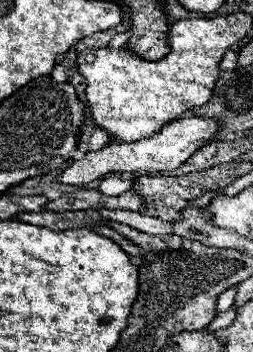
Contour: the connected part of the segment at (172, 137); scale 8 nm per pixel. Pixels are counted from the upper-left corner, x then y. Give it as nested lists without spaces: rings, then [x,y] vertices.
[[[185,117],[185,119],[175,119],[161,127],[161,131],[153,133],[151,137],[145,137],[141,141],[133,143],[109,143],[107,147],[99,151],[89,151],[83,159],[73,161],[59,177],[59,183],[65,185],[87,185],[93,179],[101,179],[107,173],[161,173],[161,171],[173,171],[177,169],[183,161],[187,161],[199,147],[211,141],[211,137],[217,133],[219,123],[211,119],[201,119],[201,117]]]

